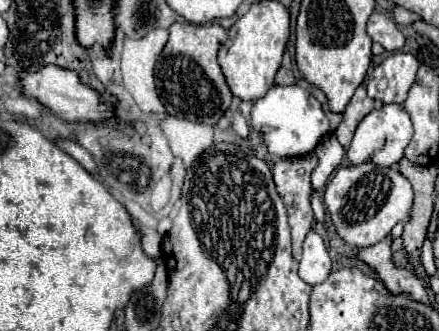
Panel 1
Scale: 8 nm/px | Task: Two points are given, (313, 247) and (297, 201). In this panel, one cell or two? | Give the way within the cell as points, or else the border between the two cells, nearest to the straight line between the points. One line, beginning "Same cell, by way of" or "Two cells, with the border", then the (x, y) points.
Two cells, with the border (298, 262), (301, 260), (302, 246), (305, 237), (307, 236), (307, 233), (309, 233), (309, 231), (312, 228), (316, 227)

